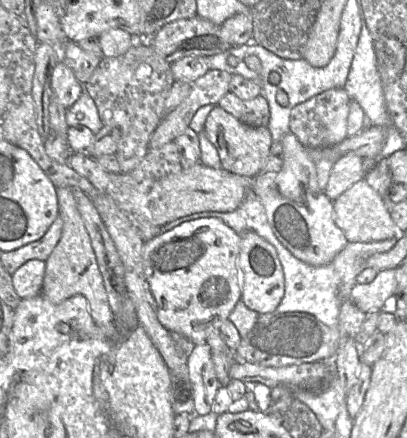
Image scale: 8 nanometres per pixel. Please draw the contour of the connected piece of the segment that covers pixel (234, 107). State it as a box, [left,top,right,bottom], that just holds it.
[218,91,270,126]

